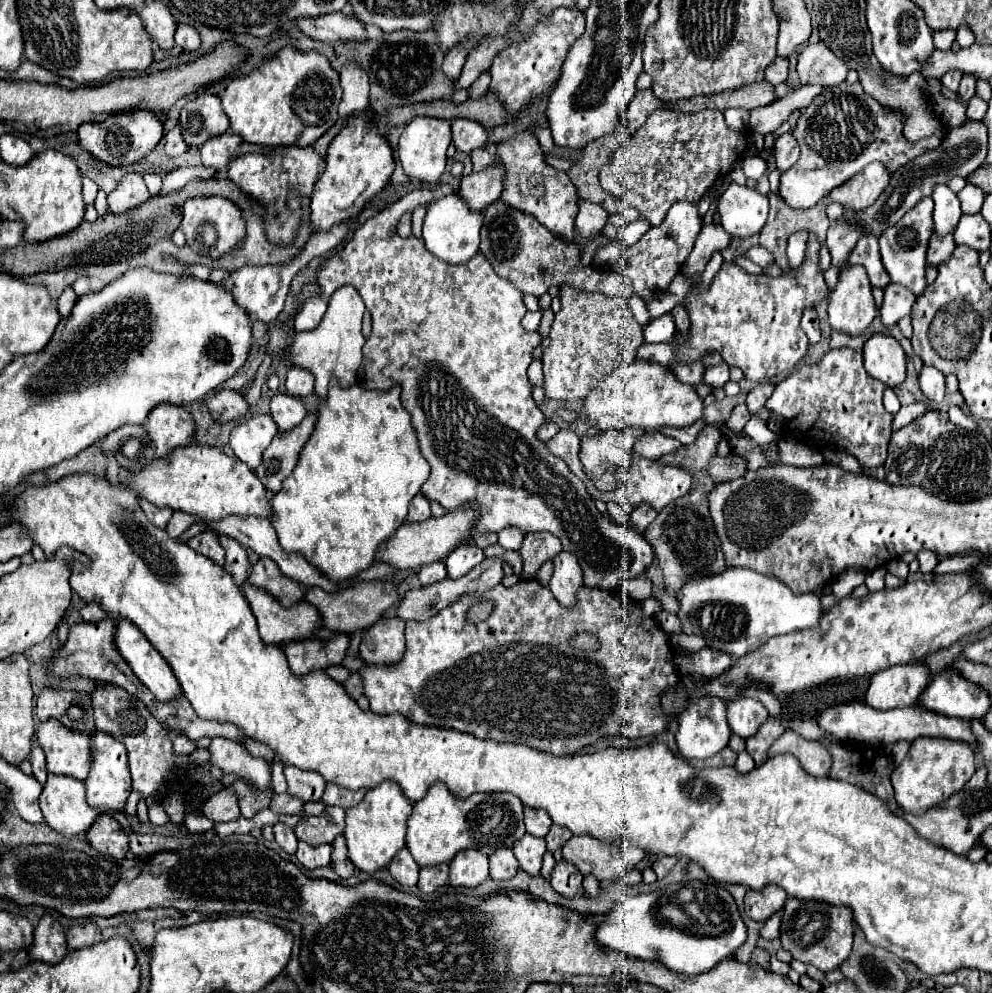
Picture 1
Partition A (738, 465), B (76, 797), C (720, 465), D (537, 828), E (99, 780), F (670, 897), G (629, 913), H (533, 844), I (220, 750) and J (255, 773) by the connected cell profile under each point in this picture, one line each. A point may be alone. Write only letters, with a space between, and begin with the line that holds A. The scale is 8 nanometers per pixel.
A C
B
D
E
F G
H
I J

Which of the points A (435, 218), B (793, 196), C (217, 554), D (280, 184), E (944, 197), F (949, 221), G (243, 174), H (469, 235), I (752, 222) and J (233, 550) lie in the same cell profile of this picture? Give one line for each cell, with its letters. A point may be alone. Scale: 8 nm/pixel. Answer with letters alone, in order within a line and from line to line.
A H
B
C
D G
E F
I
J

